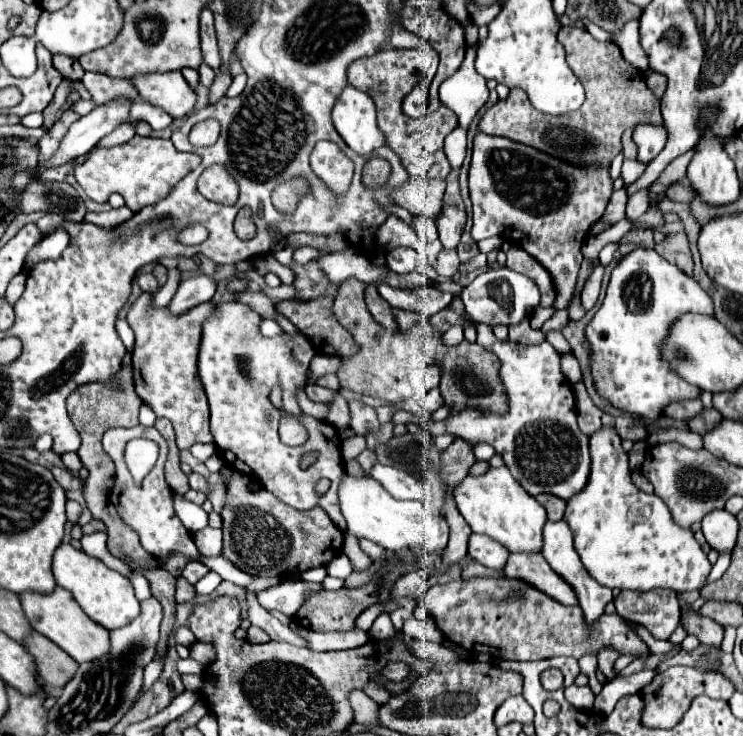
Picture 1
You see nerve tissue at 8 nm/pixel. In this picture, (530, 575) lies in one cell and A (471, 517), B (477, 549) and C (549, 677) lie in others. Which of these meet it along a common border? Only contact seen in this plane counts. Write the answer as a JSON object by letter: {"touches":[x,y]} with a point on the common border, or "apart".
{"A":{"touches":[525,552]},"B":{"touches":[505,562]},"C":"apart"}

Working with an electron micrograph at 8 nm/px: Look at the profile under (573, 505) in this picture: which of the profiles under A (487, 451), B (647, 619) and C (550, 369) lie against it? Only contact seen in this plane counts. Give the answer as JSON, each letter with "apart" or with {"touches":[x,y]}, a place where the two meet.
{"A":"apart","B":{"touches":[650,589]},"C":{"touches":[589,470]}}

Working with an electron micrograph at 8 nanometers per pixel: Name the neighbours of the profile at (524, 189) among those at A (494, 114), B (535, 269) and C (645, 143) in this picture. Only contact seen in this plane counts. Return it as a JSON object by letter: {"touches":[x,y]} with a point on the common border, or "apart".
{"A":{"touches":[542,151]},"B":{"touches":[538,262]},"C":"apart"}

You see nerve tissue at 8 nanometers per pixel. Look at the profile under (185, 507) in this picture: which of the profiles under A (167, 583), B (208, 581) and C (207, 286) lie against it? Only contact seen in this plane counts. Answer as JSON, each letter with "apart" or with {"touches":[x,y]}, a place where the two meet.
{"A":"apart","B":"apart","C":"apart"}

